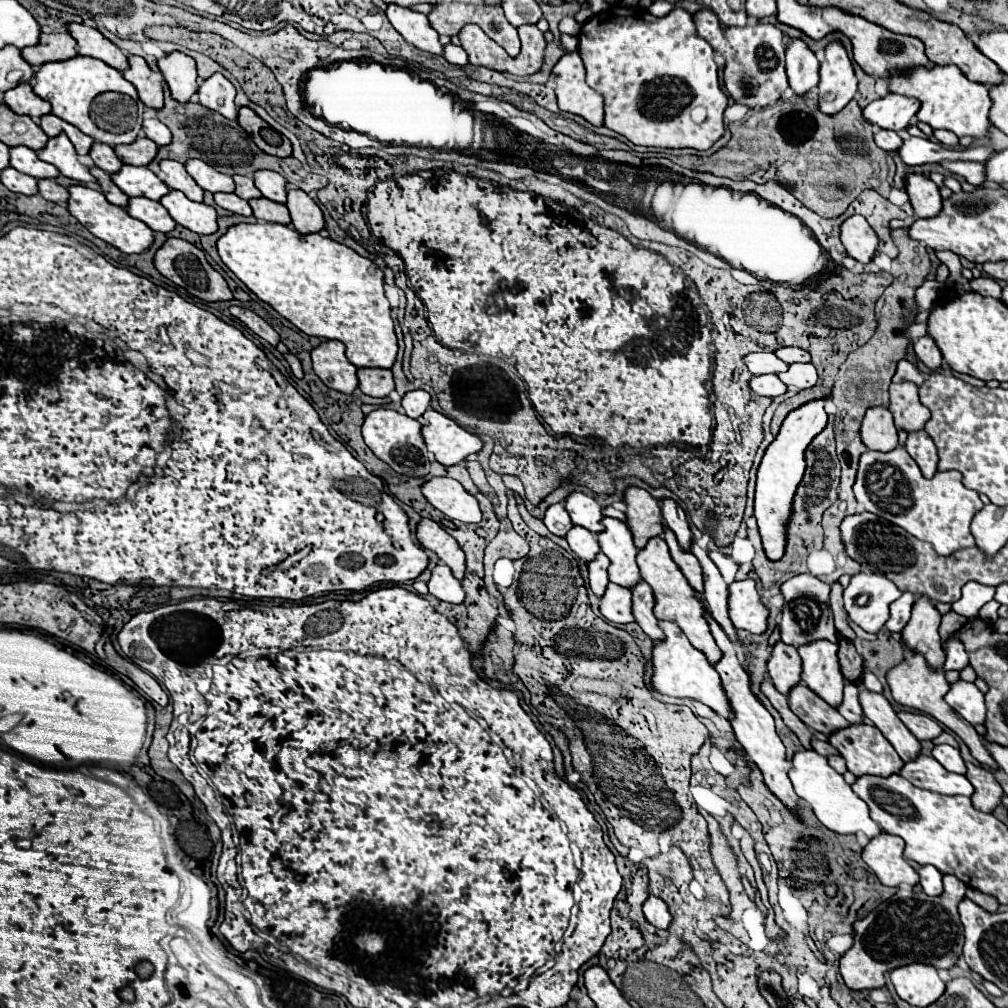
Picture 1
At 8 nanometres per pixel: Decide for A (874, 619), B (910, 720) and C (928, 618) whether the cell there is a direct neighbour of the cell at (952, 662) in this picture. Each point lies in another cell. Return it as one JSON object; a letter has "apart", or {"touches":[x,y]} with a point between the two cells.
{"A":"apart","B":"apart","C":{"touches":[943,659]}}

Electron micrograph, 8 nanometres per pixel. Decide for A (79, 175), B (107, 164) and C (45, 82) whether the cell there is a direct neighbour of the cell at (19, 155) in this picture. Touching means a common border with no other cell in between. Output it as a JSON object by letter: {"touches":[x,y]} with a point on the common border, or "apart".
{"A":{"touches":[48,162]},"B":"apart","C":"apart"}

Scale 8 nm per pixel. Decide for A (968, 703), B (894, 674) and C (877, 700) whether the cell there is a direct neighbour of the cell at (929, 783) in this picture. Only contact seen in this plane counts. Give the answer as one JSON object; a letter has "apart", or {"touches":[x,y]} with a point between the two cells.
{"A":"apart","B":"apart","C":{"touches":[912,760]}}

